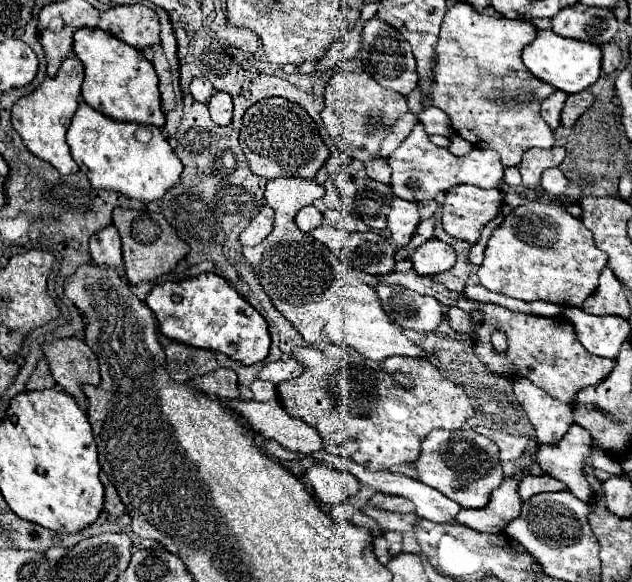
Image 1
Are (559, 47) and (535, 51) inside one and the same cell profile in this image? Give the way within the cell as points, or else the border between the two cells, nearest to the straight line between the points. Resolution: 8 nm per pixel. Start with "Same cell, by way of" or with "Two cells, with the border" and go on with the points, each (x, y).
Same cell, by way of (547, 52)

